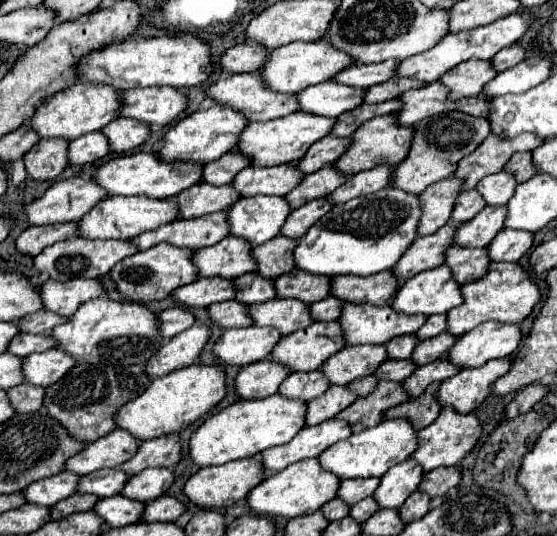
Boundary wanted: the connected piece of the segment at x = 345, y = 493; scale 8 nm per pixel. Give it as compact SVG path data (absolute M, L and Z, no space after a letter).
M351 478L351 480L341 482L337 496L347 504L355 504L371 496L373 490L377 490L377 486L379 486L379 478Z

